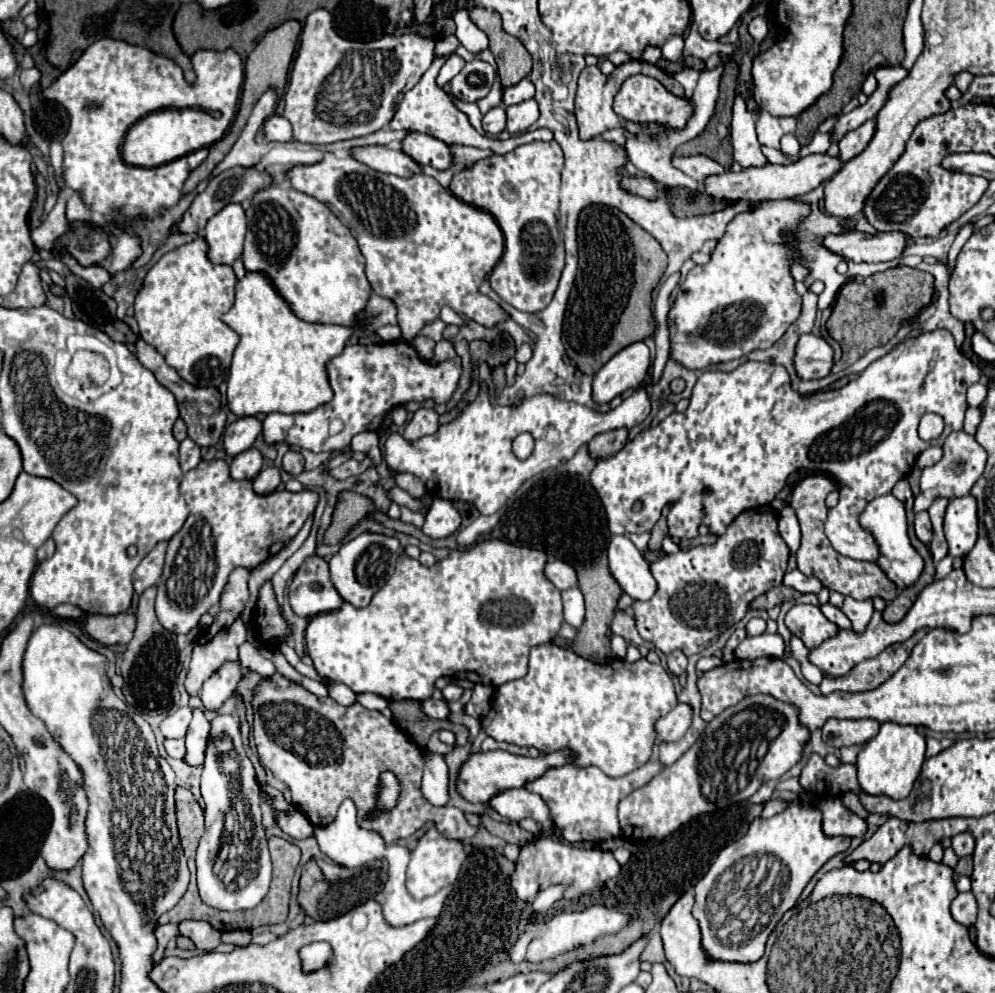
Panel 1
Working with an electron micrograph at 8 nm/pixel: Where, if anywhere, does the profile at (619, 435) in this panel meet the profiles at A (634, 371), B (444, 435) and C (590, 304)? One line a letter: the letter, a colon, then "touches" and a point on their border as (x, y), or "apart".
A: apart
B: touches (605, 432)
C: apart

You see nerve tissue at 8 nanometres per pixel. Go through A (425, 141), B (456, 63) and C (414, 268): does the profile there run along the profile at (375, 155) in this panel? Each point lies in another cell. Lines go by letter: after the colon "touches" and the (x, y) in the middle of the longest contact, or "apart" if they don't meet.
A: touches (410, 158)
B: apart
C: touches (381, 172)

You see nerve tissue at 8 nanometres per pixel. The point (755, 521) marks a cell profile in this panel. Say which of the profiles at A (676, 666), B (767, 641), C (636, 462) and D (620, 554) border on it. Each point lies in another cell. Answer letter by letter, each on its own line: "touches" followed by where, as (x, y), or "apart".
A: touches (678, 649)
B: apart
C: touches (740, 513)
D: touches (656, 584)

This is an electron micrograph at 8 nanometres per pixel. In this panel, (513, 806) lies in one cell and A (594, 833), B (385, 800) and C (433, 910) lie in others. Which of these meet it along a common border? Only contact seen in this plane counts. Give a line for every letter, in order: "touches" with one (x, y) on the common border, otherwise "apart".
A: touches (544, 802)
B: apart
C: apart

